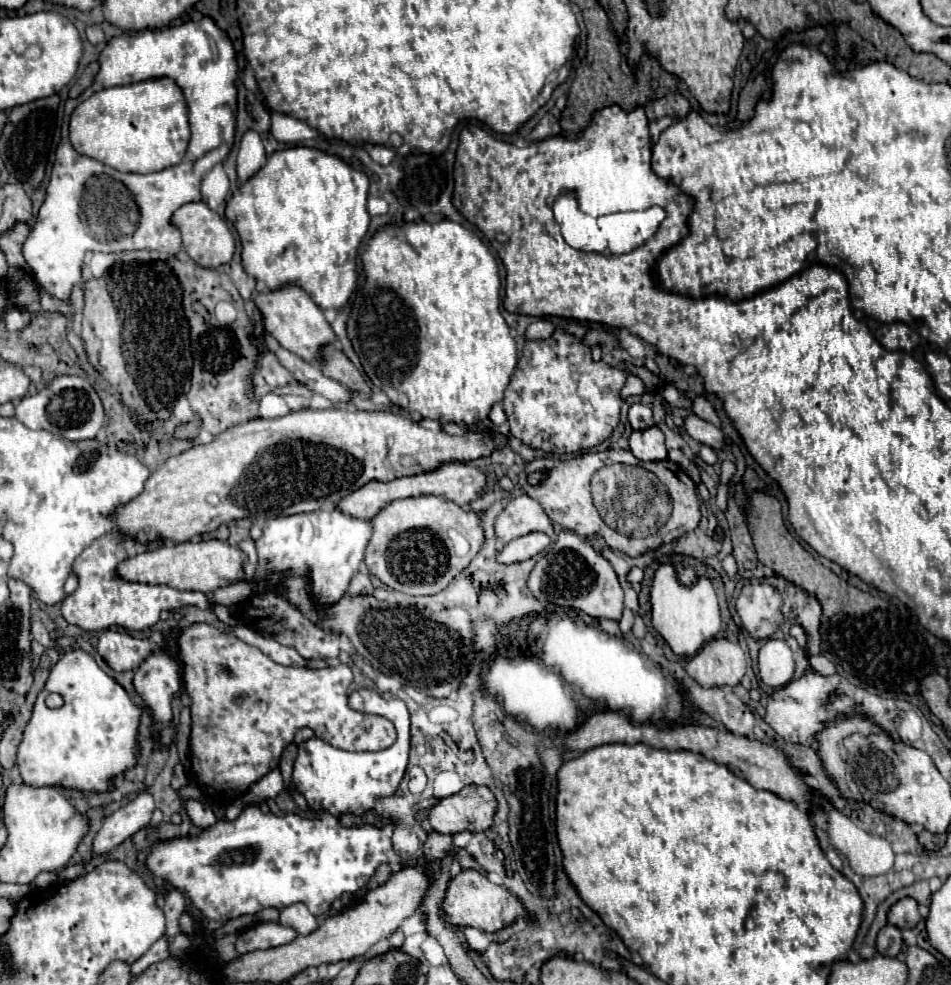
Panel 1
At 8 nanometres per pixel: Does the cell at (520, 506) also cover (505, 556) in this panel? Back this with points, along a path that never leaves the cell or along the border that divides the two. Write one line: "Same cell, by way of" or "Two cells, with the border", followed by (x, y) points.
Two cells, with the border (503, 544), (533, 532), (546, 533), (546, 535), (554, 539)

